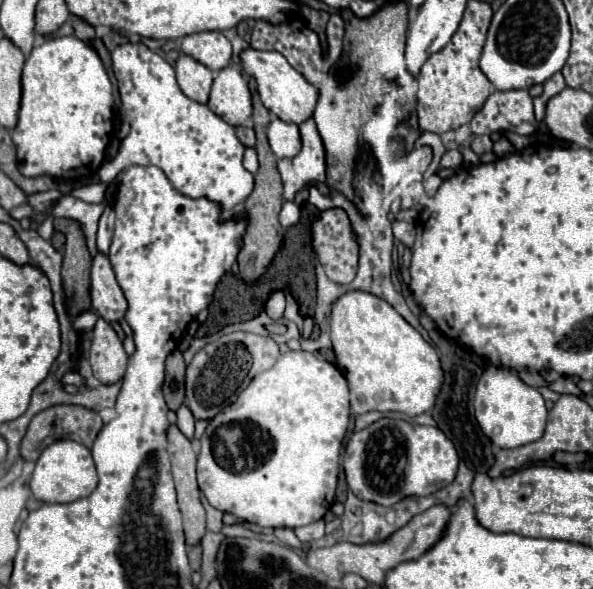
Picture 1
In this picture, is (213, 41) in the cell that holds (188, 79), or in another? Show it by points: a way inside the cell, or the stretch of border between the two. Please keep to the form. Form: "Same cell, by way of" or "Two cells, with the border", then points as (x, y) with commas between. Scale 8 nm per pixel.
Two cells, with the border (181, 53), (191, 56), (194, 60), (204, 64), (204, 66), (207, 66), (214, 72)

